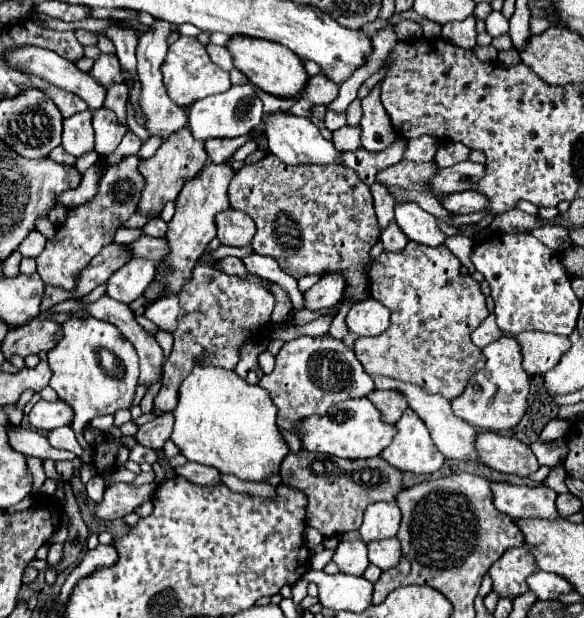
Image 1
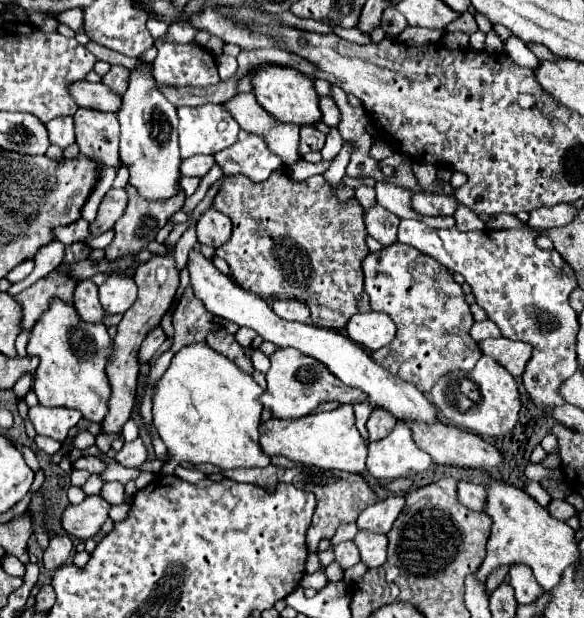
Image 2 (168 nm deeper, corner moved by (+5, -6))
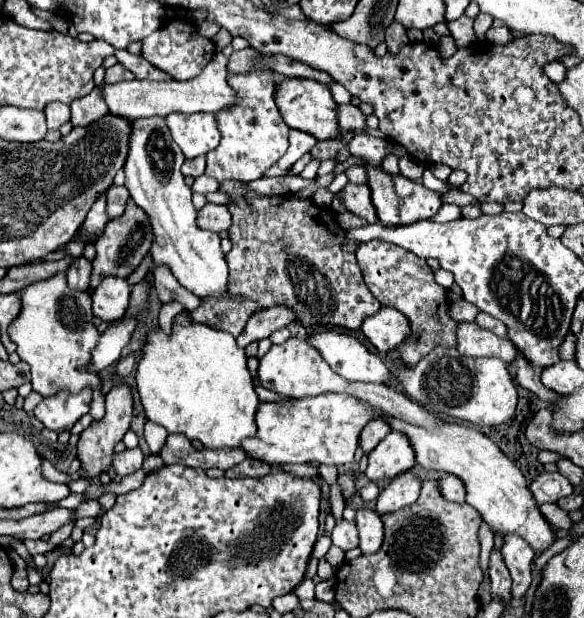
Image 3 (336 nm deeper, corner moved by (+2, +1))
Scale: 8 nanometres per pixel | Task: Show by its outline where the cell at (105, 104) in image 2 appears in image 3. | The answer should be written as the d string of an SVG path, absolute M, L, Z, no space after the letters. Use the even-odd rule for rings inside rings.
M219 51L215 53L213 61L203 69L203 73L191 81L121 81L115 85L103 83L103 101L113 115L137 119L137 117L151 117L151 115L169 115L173 111L179 113L217 113L223 109L231 109L237 105L237 93L227 85L227 57Z

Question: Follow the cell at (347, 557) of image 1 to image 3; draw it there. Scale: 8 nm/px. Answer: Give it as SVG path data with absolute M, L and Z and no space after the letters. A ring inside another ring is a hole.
M339 521L335 525L335 529L331 531L331 539L333 539L333 545L341 547L343 551L355 549L359 545L357 525L355 523L349 523L349 521Z

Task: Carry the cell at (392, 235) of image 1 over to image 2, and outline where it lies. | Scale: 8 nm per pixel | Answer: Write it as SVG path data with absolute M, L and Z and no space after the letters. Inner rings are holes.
M378 202L364 210L364 224L368 234L378 240L382 246L394 244L396 242L396 228L398 228L400 218L392 212L388 212L384 206L380 206Z

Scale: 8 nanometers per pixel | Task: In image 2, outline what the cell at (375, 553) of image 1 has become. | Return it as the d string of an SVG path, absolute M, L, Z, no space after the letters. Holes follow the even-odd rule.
M360 530L356 534L354 542L360 548L362 562L368 568L378 568L380 564L384 564L386 546L388 546L388 538L384 534L376 534L376 532L370 532L370 530Z

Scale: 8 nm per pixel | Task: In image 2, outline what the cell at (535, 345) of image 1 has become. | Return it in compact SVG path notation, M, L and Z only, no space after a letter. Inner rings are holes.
M488 338L478 342L482 354L492 356L500 366L504 366L514 378L522 376L524 364L530 360L532 348L524 342L514 342L508 338Z

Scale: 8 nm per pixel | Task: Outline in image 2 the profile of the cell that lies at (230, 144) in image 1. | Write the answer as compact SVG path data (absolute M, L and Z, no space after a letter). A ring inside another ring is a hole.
M192 156L182 160L180 164L180 172L182 176L196 176L202 178L204 174L208 174L208 170L212 168L212 156Z

